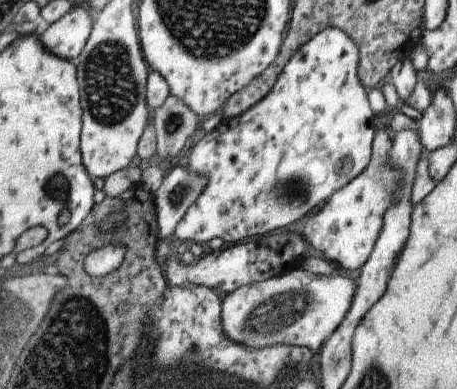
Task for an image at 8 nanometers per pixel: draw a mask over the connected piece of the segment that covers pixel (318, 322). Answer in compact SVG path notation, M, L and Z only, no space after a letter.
M301 267L278 274L278 277L243 285L222 295L222 331L230 341L252 349L292 344L318 352L348 313L356 286L357 281L350 274L326 276Z

